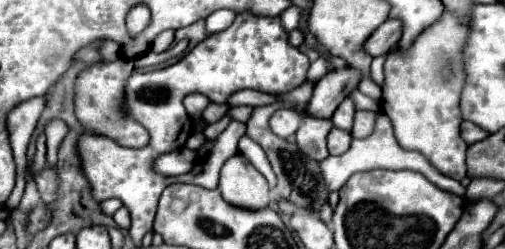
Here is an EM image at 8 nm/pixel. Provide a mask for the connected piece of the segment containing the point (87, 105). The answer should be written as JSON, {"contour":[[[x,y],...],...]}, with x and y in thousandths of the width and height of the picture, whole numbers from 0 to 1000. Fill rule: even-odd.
{"contour":[[[234,237],[226,253],[190,245],[178,269],[162,277],[150,309],[147,454],[150,454],[150,478],[174,526],[186,526],[194,542],[210,542],[242,590],[273,598],[273,590],[285,590],[293,574],[293,534],[289,534],[289,518],[281,518],[281,502],[265,494],[265,478],[257,478],[250,462],[246,349],[250,349],[250,317],[257,309],[261,277],[265,277],[265,253],[250,245],[250,237]]]}

